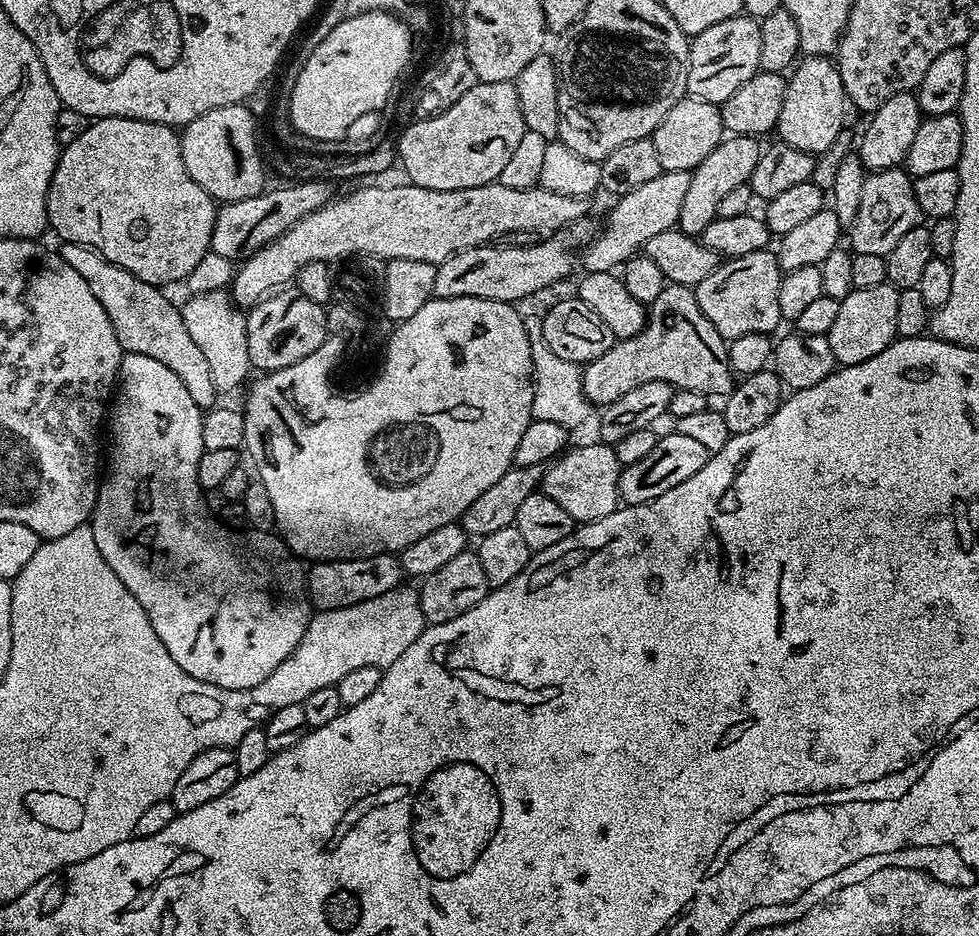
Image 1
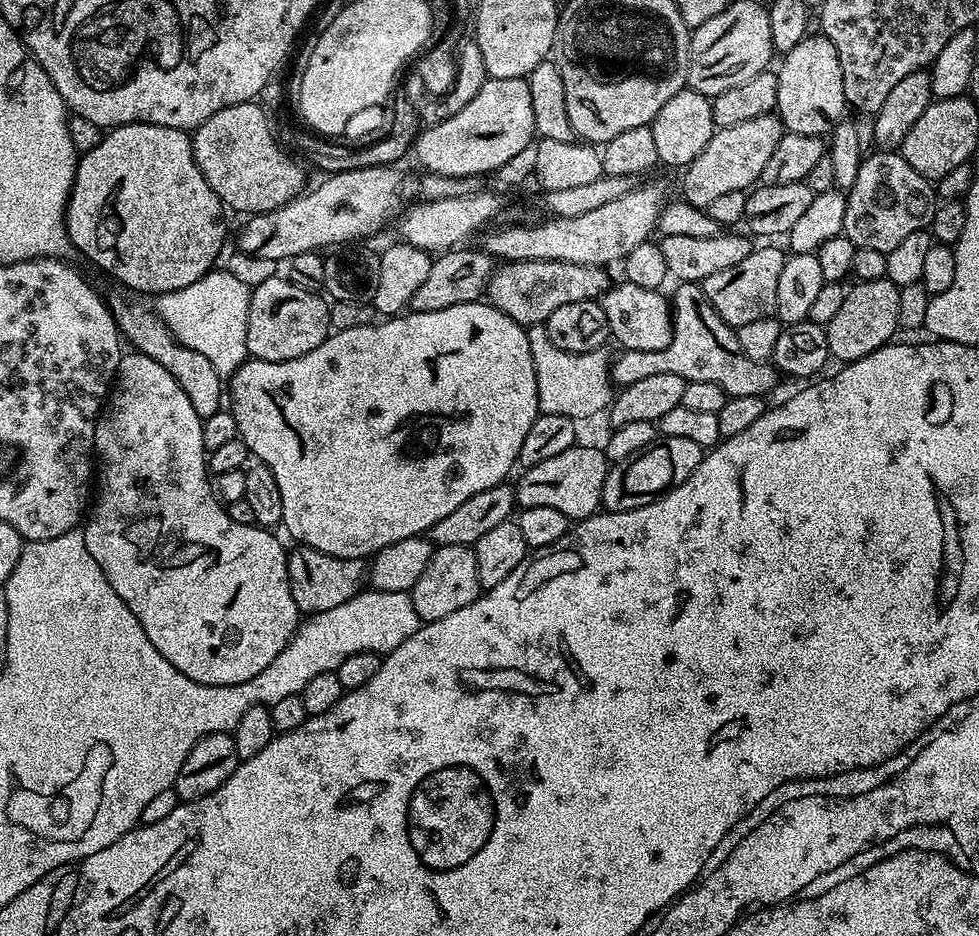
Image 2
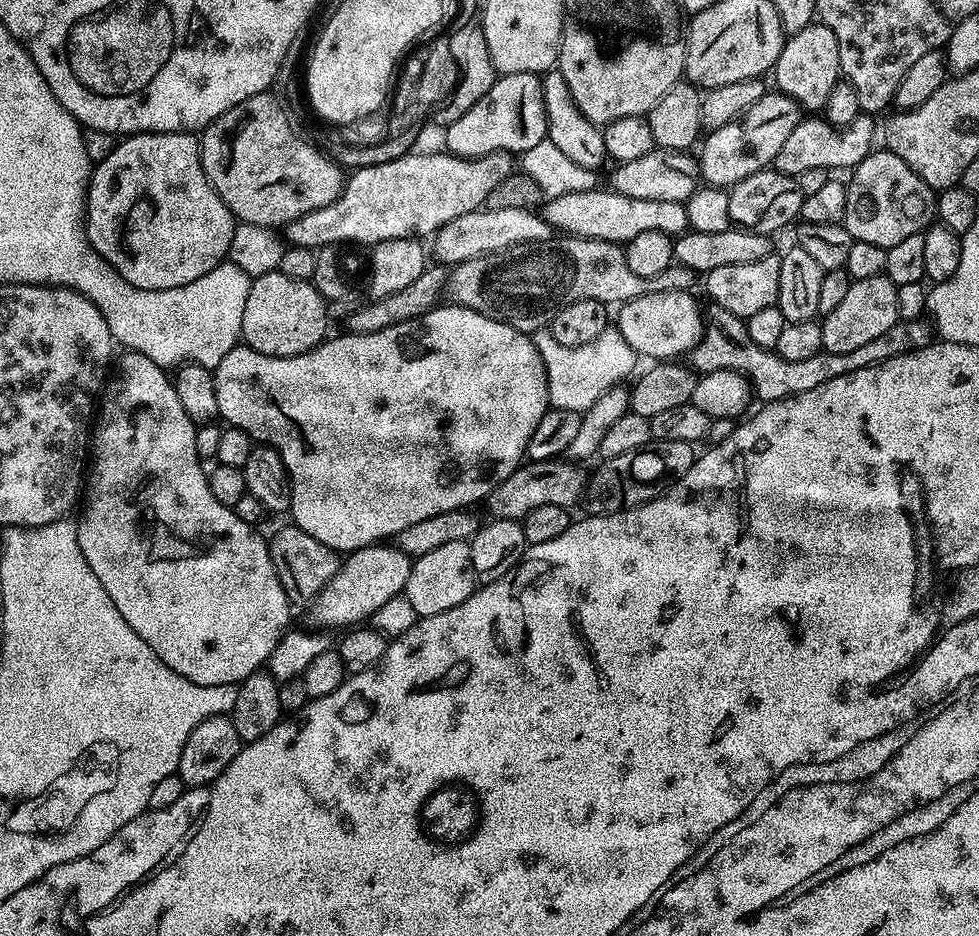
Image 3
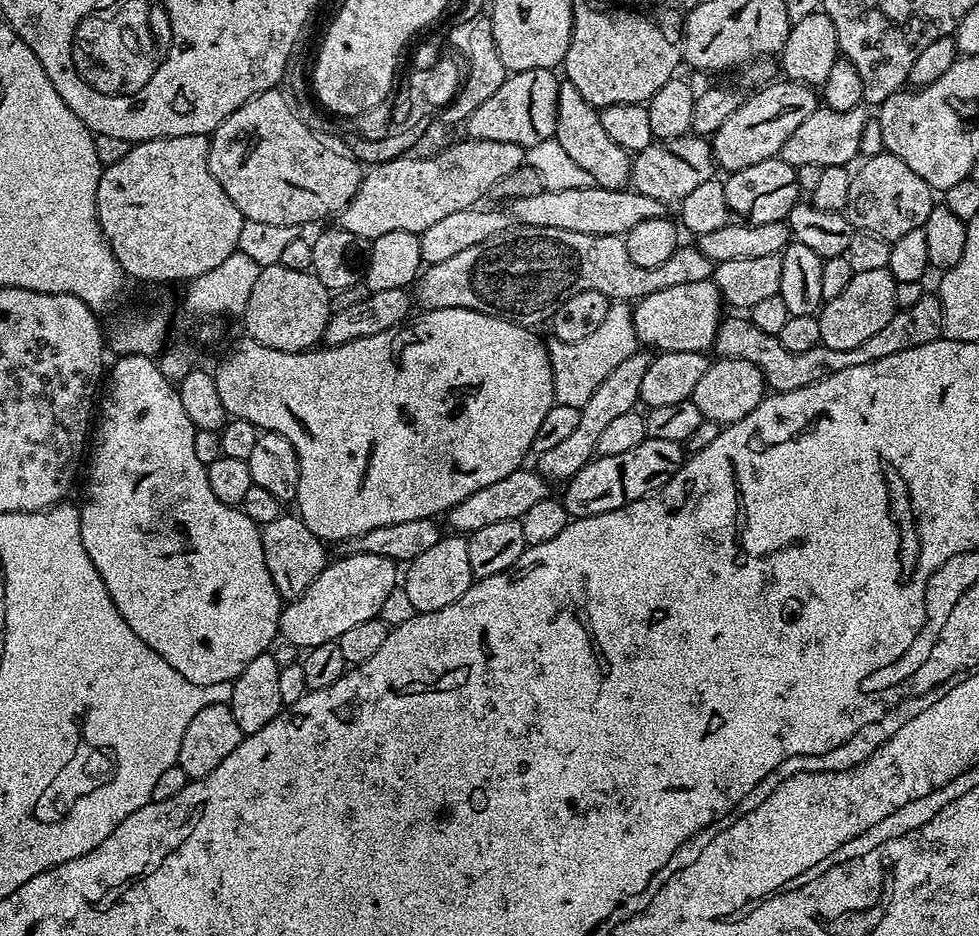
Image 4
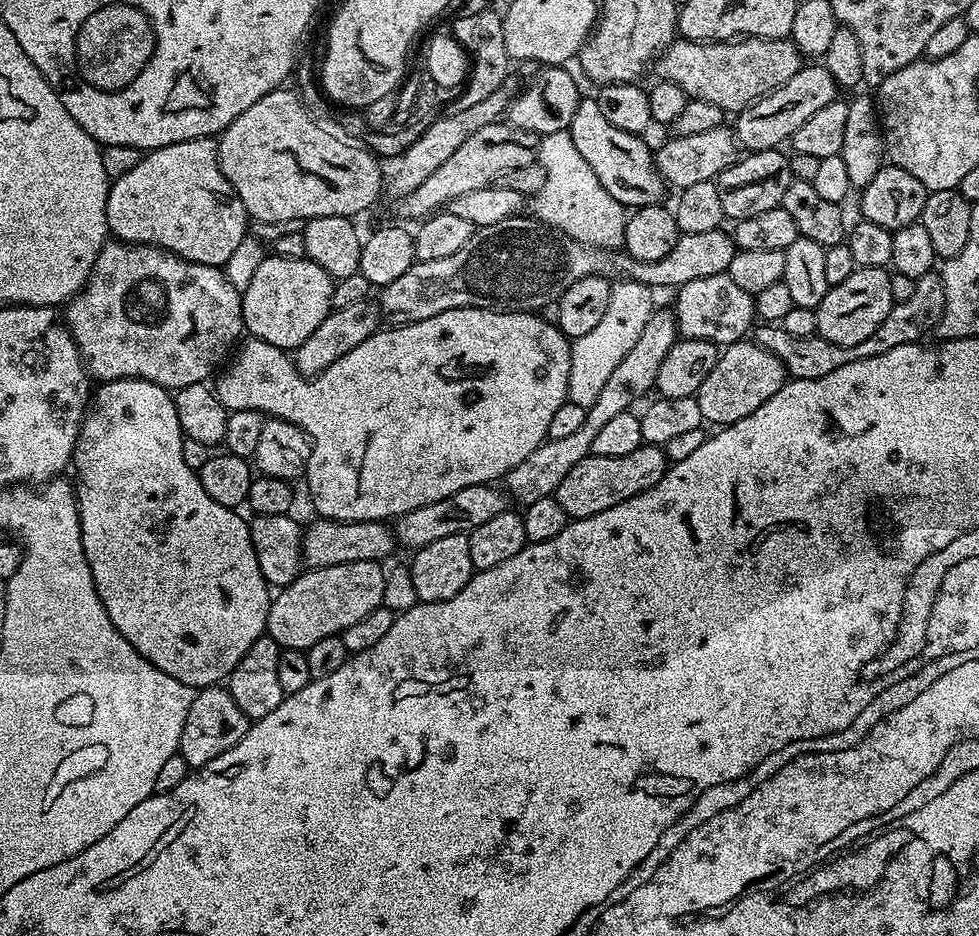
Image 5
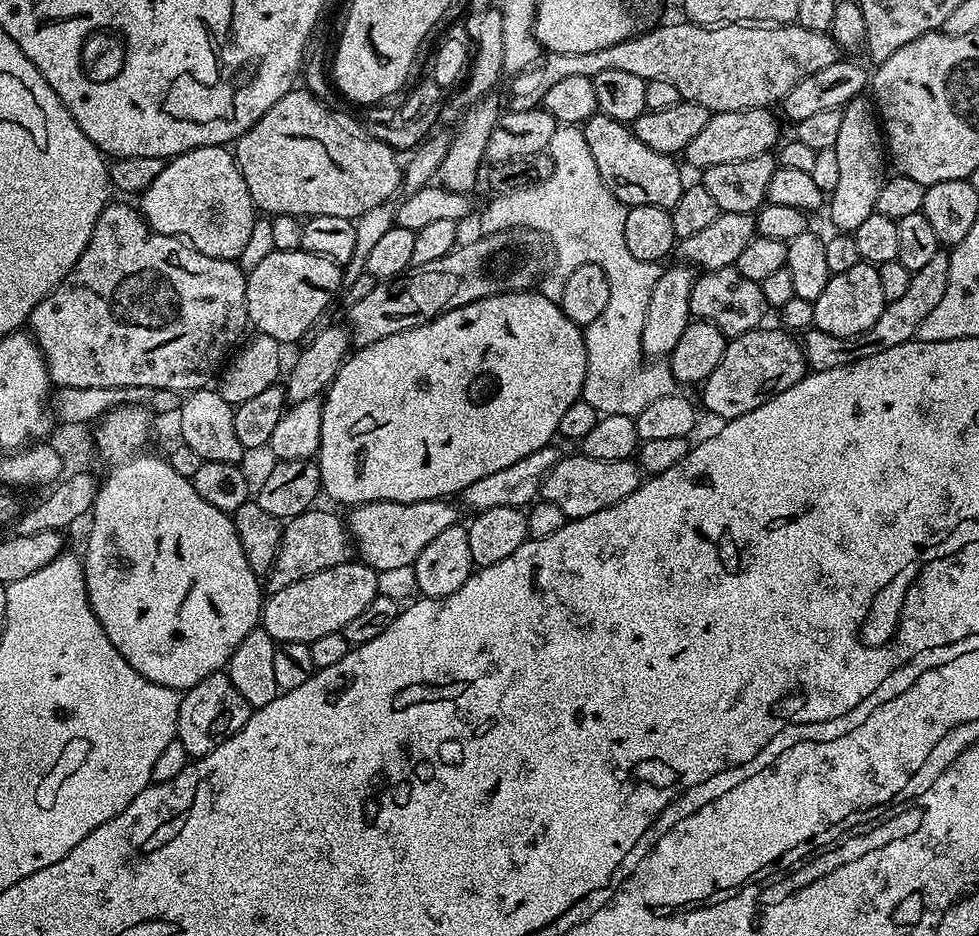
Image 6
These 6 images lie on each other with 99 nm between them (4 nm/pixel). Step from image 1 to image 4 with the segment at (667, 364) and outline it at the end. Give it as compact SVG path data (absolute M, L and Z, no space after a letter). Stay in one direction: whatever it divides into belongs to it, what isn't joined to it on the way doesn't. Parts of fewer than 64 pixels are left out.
M926 294L914 302L914 306L896 311L894 318L874 334L874 338L866 338L862 346L854 346L854 350L830 350L823 346L814 350L786 350L779 336L766 334L766 330L758 330L751 318L740 314L728 314L720 321L720 329L716 335L714 352L717 357L729 360L738 358L746 362L754 362L758 370L762 370L764 383L772 392L789 392L802 390L802 386L810 386L830 374L838 374L838 370L850 370L850 366L866 366L866 362L874 362L878 358L890 358L890 354L898 354L902 350L910 350L914 346L926 346L926 342L934 342L944 336L942 322L942 306L939 295Z

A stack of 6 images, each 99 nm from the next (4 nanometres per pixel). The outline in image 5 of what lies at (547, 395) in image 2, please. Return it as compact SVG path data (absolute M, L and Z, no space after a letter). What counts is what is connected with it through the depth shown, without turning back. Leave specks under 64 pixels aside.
M617 279L612 286L610 306L606 306L606 315L598 321L598 326L590 330L590 334L582 334L571 341L570 350L570 382L568 383L568 400L588 409L602 394L602 386L614 374L614 369L626 354L630 354L634 342L638 342L638 334L642 334L642 326L646 326L652 317L653 289L642 282Z

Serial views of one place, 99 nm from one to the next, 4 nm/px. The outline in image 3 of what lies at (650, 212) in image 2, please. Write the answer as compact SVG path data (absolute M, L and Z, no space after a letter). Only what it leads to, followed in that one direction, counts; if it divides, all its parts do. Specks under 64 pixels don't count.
M487 206L479 212L462 214L454 222L446 222L434 233L436 240L435 258L441 265L455 266L479 256L489 256L492 252L504 252L517 244L538 244L553 239L554 229L547 224L543 215L526 210L490 210Z

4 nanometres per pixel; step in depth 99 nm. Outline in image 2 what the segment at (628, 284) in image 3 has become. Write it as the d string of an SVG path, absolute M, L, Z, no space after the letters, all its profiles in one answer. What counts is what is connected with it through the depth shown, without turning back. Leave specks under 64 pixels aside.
M513 260L504 262L493 271L486 287L487 303L502 314L514 318L525 326L543 324L558 310L570 302L596 300L603 297L610 287L607 271L598 266L582 266L561 260Z

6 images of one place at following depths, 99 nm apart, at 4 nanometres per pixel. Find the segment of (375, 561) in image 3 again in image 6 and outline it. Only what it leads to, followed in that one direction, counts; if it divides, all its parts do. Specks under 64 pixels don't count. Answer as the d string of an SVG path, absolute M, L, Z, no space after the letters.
M349 562L330 566L326 570L318 570L318 574L310 574L298 582L290 582L290 586L282 586L282 590L271 593L263 601L260 613L260 624L270 634L270 638L279 643L302 642L310 645L314 638L322 638L326 634L343 632L346 622L351 622L378 594L378 578L376 569L363 562Z

